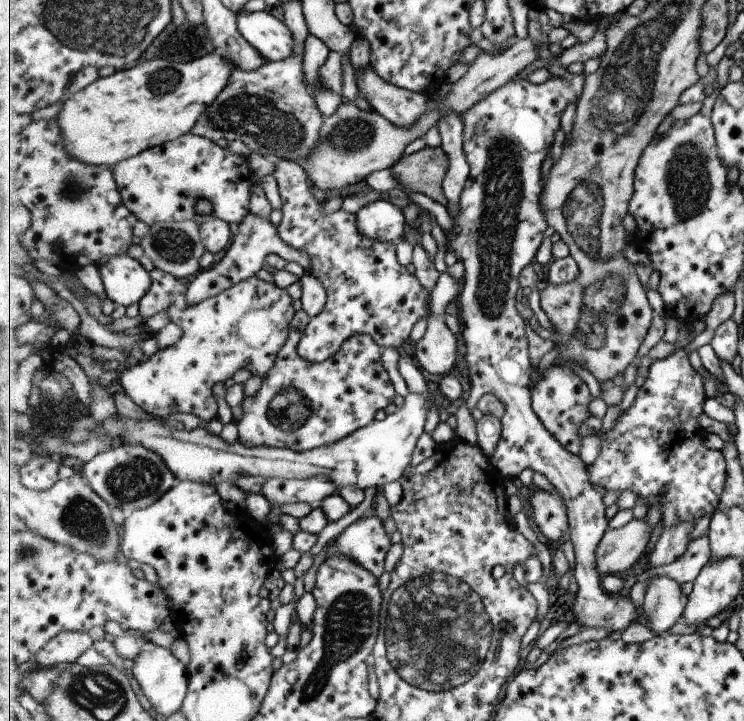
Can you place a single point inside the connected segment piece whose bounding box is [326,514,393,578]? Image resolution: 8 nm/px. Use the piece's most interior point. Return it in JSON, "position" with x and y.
{"position":[365,541]}

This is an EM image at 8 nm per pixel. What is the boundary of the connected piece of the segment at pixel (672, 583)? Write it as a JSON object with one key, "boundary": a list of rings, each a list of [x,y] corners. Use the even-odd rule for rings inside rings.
{"boundary":[[[653,576],[647,584],[644,621],[655,636],[665,634],[683,621],[689,598],[681,592],[680,583],[669,576]]]}

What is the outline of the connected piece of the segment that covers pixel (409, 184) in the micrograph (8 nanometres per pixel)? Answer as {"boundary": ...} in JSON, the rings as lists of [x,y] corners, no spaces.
{"boundary":[[[425,146],[423,150],[403,157],[390,170],[400,185],[447,207],[448,198],[443,183],[448,168],[449,160],[442,147]]]}

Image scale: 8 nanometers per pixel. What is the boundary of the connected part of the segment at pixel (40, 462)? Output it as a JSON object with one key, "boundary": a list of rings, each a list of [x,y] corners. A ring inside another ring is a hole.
{"boundary":[[[37,453],[29,463],[20,466],[22,484],[35,491],[47,491],[59,482],[61,459]]]}

